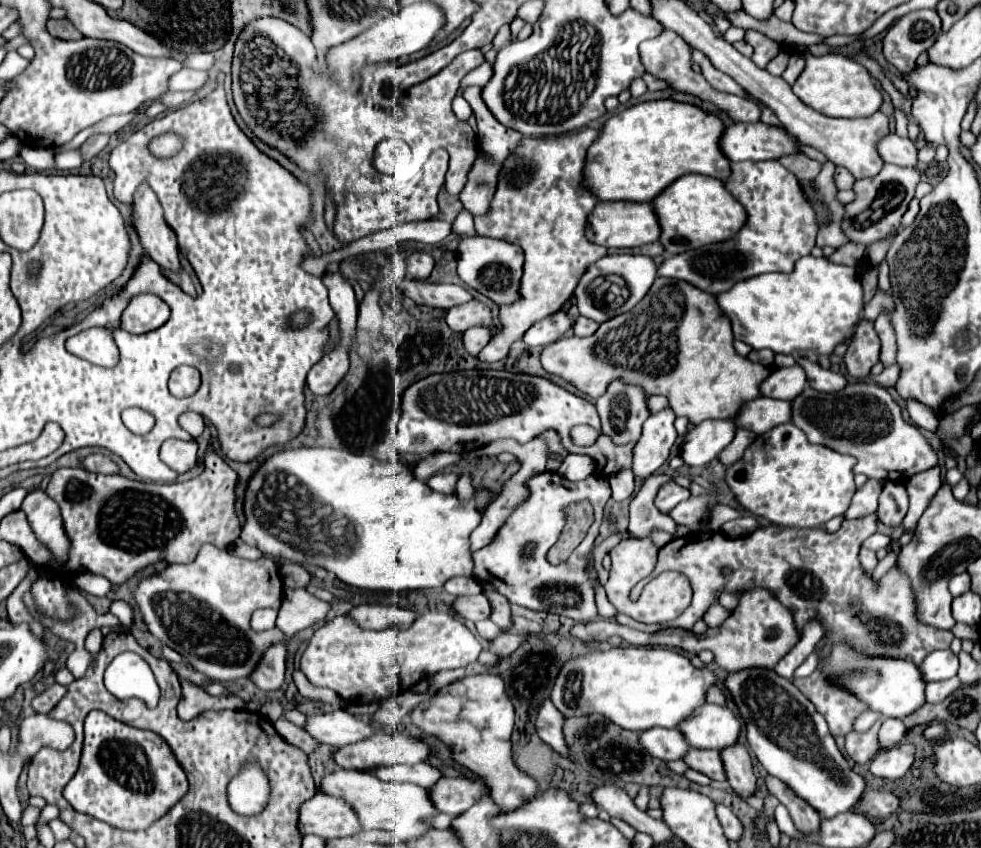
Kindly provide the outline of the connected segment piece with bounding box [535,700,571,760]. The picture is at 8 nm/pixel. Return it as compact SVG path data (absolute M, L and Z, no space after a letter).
M545 700L539 708L537 716L537 734L543 742L547 742L555 752L559 752L563 758L571 760L571 750L567 748L565 736L563 736L563 714L553 706L551 700Z

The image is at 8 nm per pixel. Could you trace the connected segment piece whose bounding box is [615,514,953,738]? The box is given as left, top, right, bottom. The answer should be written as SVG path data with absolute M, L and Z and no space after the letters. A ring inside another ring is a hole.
M867 514L863 518L845 520L837 532L827 532L823 528L779 528L779 526L763 526L755 532L729 538L723 532L689 532L683 538L675 538L659 550L659 562L655 570L641 580L631 590L631 600L637 600L643 586L667 570L677 570L685 574L693 588L691 606L675 620L667 624L639 624L625 614L615 614L619 624L631 626L641 632L655 632L667 626L691 628L697 620L705 616L705 612L717 604L717 598L723 592L731 592L739 596L753 588L771 590L781 604L793 614L795 628L803 634L803 626L811 620L821 620L825 628L827 642L819 650L819 666L807 678L797 678L793 684L807 696L817 712L827 720L831 734L847 736L853 730L853 722L859 714L863 714L867 704L855 700L851 692L841 692L841 688L823 676L823 660L827 652L831 652L833 644L845 642L855 648L855 652L863 652L865 656L895 656L901 660L911 660L913 664L921 664L927 652L949 648L953 634L949 630L939 630L923 624L917 618L917 600L911 588L911 580L901 572L899 566L893 566L879 584L863 570L859 560L859 548L863 540L877 532L877 514ZM683 542L687 542L683 546Z

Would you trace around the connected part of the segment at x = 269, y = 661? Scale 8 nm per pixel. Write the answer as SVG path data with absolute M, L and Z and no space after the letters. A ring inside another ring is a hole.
M277 644L271 646L263 660L259 662L257 670L251 674L251 680L257 684L261 690L279 690L285 684L285 646Z

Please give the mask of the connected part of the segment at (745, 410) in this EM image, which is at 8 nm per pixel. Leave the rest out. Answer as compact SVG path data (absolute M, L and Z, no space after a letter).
M763 396L745 404L735 418L737 426L749 428L755 434L769 432L771 428L787 422L791 422L791 404L785 400L771 400Z

